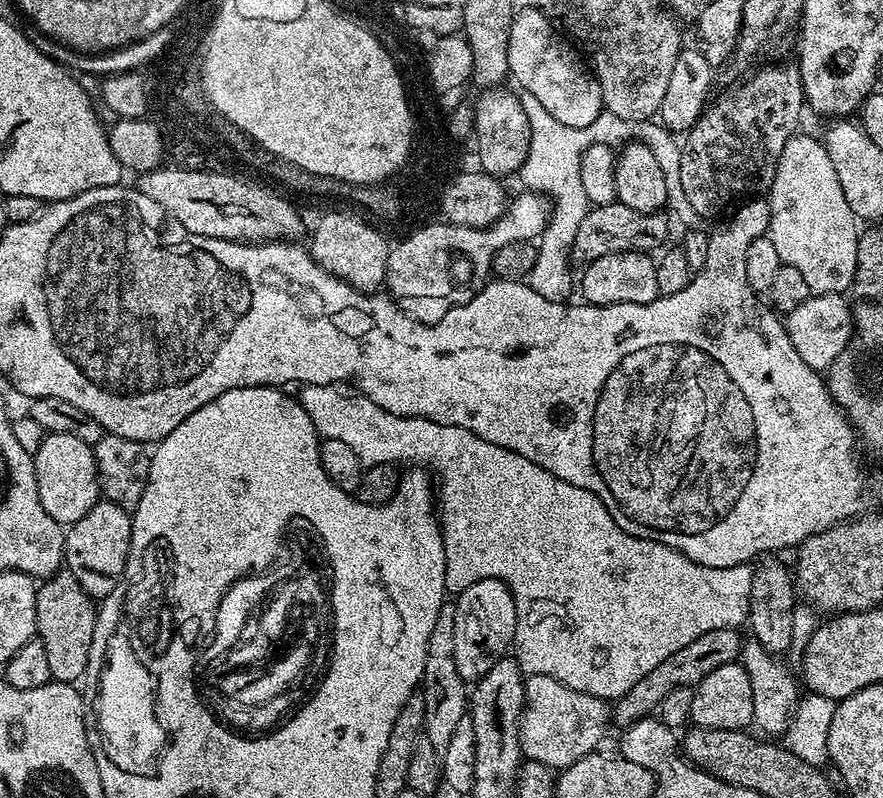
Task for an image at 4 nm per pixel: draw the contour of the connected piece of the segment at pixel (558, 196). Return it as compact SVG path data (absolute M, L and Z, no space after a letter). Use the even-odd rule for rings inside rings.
M521 93L519 95L522 108L530 122L530 150L527 151L526 162L520 167L518 178L522 180L523 187L529 191L538 192L550 199L550 213L547 226L538 238L534 269L528 275L526 283L536 294L541 295L548 302L555 304L567 303L575 293L576 284L574 276L570 274L568 260L574 238L577 237L578 227L582 224L589 210L586 190L582 187L581 156L592 144L619 145L631 141L634 137L639 143L647 146L662 167L667 184L667 207L676 214L677 218L689 228L699 223L700 217L694 211L682 187L680 166L682 149L679 141L662 124L657 121L628 121L620 119L610 111L600 113L598 120L589 127L565 126L558 119L551 117L546 106L534 95ZM638 133L638 136L634 136Z

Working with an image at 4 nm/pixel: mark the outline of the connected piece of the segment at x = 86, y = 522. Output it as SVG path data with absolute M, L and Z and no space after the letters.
M101 502L95 504L86 514L86 518L78 518L66 532L64 537L64 564L67 571L78 578L82 590L93 598L111 597L120 583L120 575L128 561L128 551L132 541L132 518L129 509Z

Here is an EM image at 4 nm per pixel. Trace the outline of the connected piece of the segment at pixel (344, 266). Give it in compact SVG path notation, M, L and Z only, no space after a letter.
M328 212L317 222L312 232L310 251L322 270L334 274L360 292L375 293L379 289L376 287L386 280L390 240L366 221L351 216L356 214L348 212Z

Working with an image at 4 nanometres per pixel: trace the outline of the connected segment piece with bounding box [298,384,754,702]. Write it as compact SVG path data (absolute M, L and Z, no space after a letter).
M306 384L299 389L298 399L300 405L310 414L310 422L314 422L316 431L325 440L337 440L345 446L350 446L354 454L365 466L369 464L396 464L400 460L409 460L409 465L423 466L434 473L438 481L438 519L444 549L446 550L446 589L459 590L466 586L474 586L482 578L494 578L505 584L514 598L516 607L516 633L512 639L514 645L514 661L525 677L532 675L549 675L558 682L574 690L594 695L605 702L615 701L624 696L650 670L654 670L656 664L666 662L670 654L678 654L682 646L690 646L694 638L702 638L702 634L710 634L710 630L722 630L723 628L739 629L748 619L748 607L750 606L750 588L752 586L752 574L754 571L751 563L730 566L729 568L715 568L714 566L702 566L686 554L666 546L662 542L654 542L646 538L631 536L606 510L606 506L590 490L582 490L582 486L570 486L570 482L562 482L550 470L542 470L542 466L534 466L530 458L522 458L522 454L514 454L514 450L506 450L502 446L494 446L494 442L486 442L478 438L470 430L462 430L462 426L442 426L438 422L430 422L426 418L414 418L413 416L399 416L382 410L382 406L374 406L370 398L366 398L361 392L339 384Z

